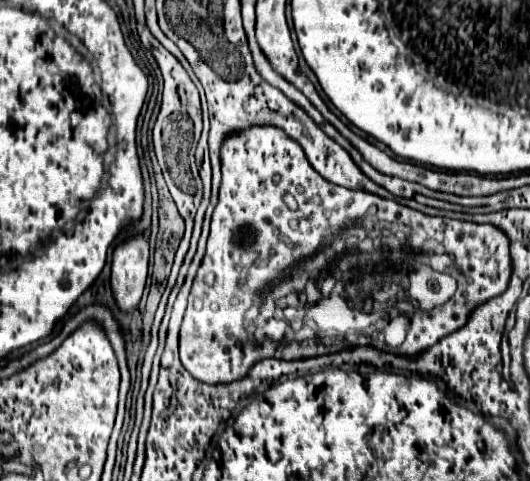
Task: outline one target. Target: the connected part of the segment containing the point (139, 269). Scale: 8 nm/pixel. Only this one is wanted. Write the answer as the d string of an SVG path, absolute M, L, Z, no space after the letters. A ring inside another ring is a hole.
M132 236L114 250L112 260L112 296L122 312L138 308L148 270L148 236Z

